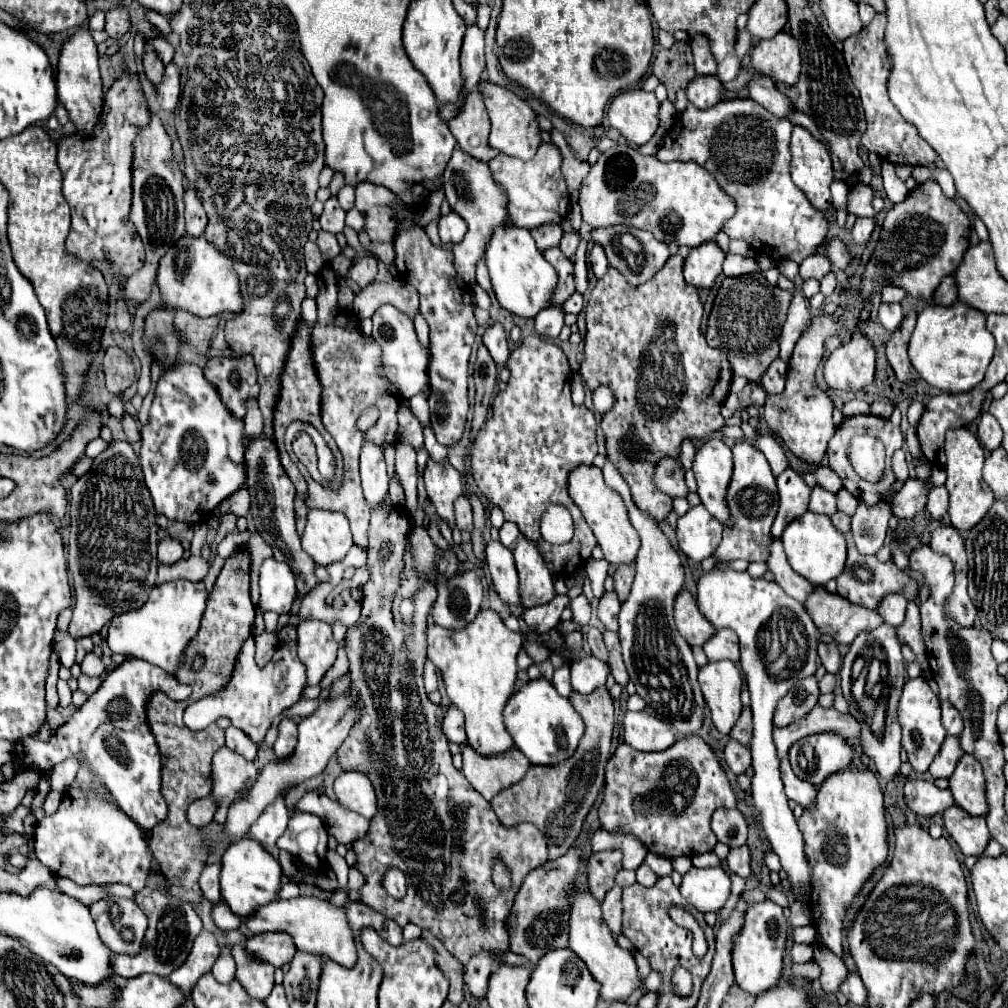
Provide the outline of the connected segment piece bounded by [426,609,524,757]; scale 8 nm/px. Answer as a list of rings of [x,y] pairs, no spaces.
[[[481,609],[475,620],[466,625],[466,629],[462,629],[462,633],[450,633],[450,629],[442,627],[428,627],[426,637],[428,659],[434,661],[442,673],[450,701],[466,717],[468,745],[486,757],[514,749],[514,741],[502,719],[502,711],[516,691],[516,655],[522,649],[522,633],[510,631],[495,611]]]

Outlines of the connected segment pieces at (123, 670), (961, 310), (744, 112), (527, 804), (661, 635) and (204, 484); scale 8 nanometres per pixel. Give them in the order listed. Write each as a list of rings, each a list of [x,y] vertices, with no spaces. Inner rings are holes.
[[[126,659],[122,665],[112,669],[102,681],[100,689],[90,695],[84,707],[80,707],[66,725],[62,725],[50,741],[40,741],[34,735],[16,743],[16,757],[26,767],[38,765],[46,773],[64,761],[70,753],[84,757],[88,767],[106,785],[120,809],[130,815],[142,829],[150,831],[162,823],[168,815],[166,799],[162,797],[160,785],[160,749],[148,725],[146,705],[154,693],[164,693],[170,699],[182,701],[190,695],[190,685],[182,685],[176,677],[170,677],[164,669],[150,665],[140,659]]]
[[[956,301],[950,307],[928,305],[918,313],[908,359],[918,375],[932,387],[946,393],[964,393],[980,385],[994,355],[994,337],[986,329],[986,315]]]
[[[752,99],[746,101],[720,101],[714,107],[700,111],[694,105],[680,115],[674,129],[670,131],[670,147],[660,149],[656,157],[660,161],[694,161],[708,169],[720,187],[736,199],[736,215],[724,225],[730,239],[742,239],[752,245],[754,251],[768,253],[772,259],[792,259],[798,265],[814,255],[818,247],[828,241],[828,219],[822,211],[816,211],[804,197],[804,193],[790,179],[790,133],[792,123],[766,113],[762,105]]]
[[[604,685],[596,687],[590,695],[580,695],[572,691],[568,699],[586,725],[586,733],[580,739],[580,745],[574,751],[574,755],[554,767],[530,765],[522,781],[518,781],[510,789],[504,789],[490,801],[502,825],[512,827],[522,821],[534,823],[548,839],[550,861],[564,855],[574,845],[576,837],[582,831],[584,817],[588,815],[592,803],[596,801],[604,785],[604,767],[610,757],[608,753],[614,729],[614,701]]]
[[[606,461],[604,469],[604,481],[612,489],[616,489],[628,509],[628,517],[632,527],[638,531],[642,545],[636,555],[636,579],[632,585],[632,593],[626,603],[622,603],[620,609],[620,647],[622,657],[626,661],[626,669],[630,675],[630,681],[636,685],[636,691],[646,701],[646,713],[658,717],[660,721],[666,721],[678,733],[692,735],[702,727],[704,719],[704,697],[698,685],[698,665],[692,657],[692,647],[686,643],[686,639],[678,633],[678,627],[674,623],[674,599],[680,593],[684,585],[684,567],[680,561],[680,555],[672,549],[668,537],[660,531],[658,523],[640,511],[632,497],[626,481],[618,473],[618,469]]]
[[[194,363],[178,365],[162,373],[156,385],[148,423],[142,427],[140,435],[140,465],[144,471],[144,481],[152,495],[156,513],[164,515],[168,521],[184,521],[190,525],[204,523],[224,499],[228,499],[232,493],[246,485],[246,443],[242,419],[234,417],[222,405],[218,391],[214,389],[214,385],[210,385],[210,381],[206,381],[202,369]]]

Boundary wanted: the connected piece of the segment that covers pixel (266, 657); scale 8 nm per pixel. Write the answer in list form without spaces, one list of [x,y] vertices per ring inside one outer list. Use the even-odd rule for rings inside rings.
[[[266,631],[254,635],[254,639],[256,639],[256,663],[260,667],[264,667],[272,659],[276,645],[278,645],[278,639],[274,633],[266,633]]]

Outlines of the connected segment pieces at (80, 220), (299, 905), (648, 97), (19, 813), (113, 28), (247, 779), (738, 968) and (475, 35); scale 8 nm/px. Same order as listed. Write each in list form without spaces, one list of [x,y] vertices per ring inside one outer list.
[[[124,71],[122,77],[108,89],[102,119],[94,131],[92,137],[84,139],[82,135],[74,133],[70,137],[60,139],[58,143],[58,165],[64,177],[62,193],[64,199],[70,205],[72,211],[72,231],[66,239],[66,249],[70,255],[80,257],[80,261],[92,263],[92,261],[108,261],[118,267],[118,271],[126,277],[130,277],[136,269],[144,265],[144,253],[142,253],[142,241],[136,235],[134,223],[128,219],[130,213],[130,153],[132,153],[132,141],[138,135],[138,127],[146,125],[148,121],[148,107],[146,99],[140,91],[140,81],[136,75]]]
[[[296,897],[296,899],[278,899],[270,905],[264,905],[250,921],[244,923],[252,933],[288,933],[296,945],[298,951],[326,957],[342,967],[354,967],[358,961],[356,953],[356,937],[350,929],[348,917],[344,907],[330,905],[324,899],[318,897]]]
[[[632,89],[612,99],[608,107],[608,121],[620,135],[634,145],[644,145],[658,129],[658,99],[644,89]]]
[[[20,805],[14,813],[10,813],[8,817],[4,817],[4,827],[6,827],[8,831],[24,835],[24,837],[30,841],[32,835],[30,833],[26,833],[24,825],[22,825],[22,819],[24,819],[28,813],[30,813],[30,811],[28,811],[24,805]]]
[[[116,5],[116,7],[108,9],[108,13],[106,13],[106,33],[112,39],[122,39],[128,29],[130,29],[128,11],[122,5]]]
[[[222,747],[214,755],[212,795],[220,801],[220,807],[216,813],[216,823],[220,823],[220,825],[226,823],[228,807],[232,805],[234,799],[242,797],[248,791],[248,787],[254,783],[256,777],[258,777],[256,765],[246,761],[242,755],[230,751],[228,747]]]
[[[772,901],[750,905],[750,909],[746,911],[744,929],[738,935],[738,941],[734,947],[734,975],[742,991],[750,995],[760,995],[772,989],[780,981],[786,939],[788,939],[788,919],[780,905]]]
[[[474,23],[466,27],[462,43],[462,75],[464,75],[464,95],[480,81],[486,69],[484,63],[484,31]]]

